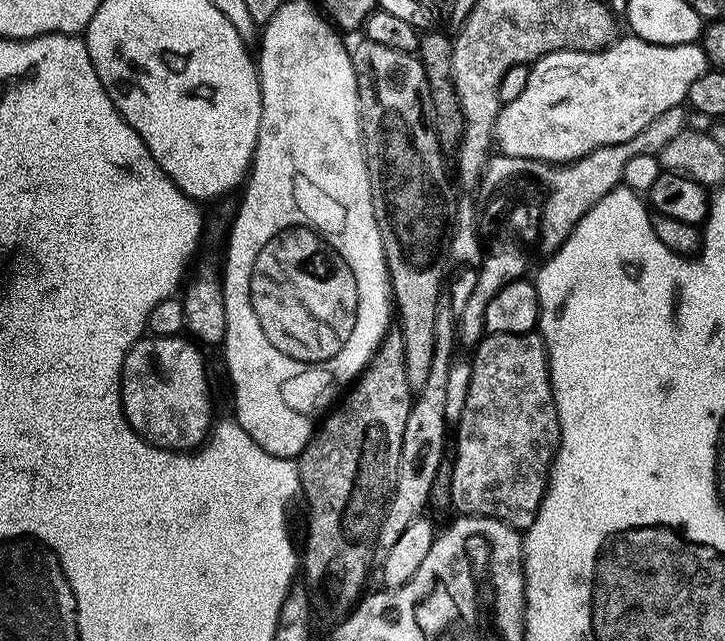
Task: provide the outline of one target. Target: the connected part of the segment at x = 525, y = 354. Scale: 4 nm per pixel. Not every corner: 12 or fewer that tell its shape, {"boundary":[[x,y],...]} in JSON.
{"boundary":[[544,337],[471,353],[452,508],[526,530],[560,446]]}

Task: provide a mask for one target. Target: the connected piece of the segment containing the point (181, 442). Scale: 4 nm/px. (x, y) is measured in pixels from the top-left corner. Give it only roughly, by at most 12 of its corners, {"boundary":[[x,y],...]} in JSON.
{"boundary":[[145,334],[125,354],[130,426],[170,452],[214,427],[204,356]]}

